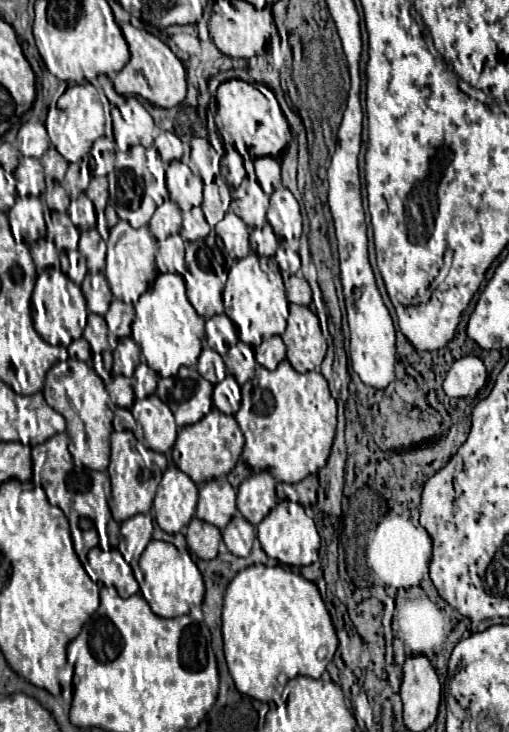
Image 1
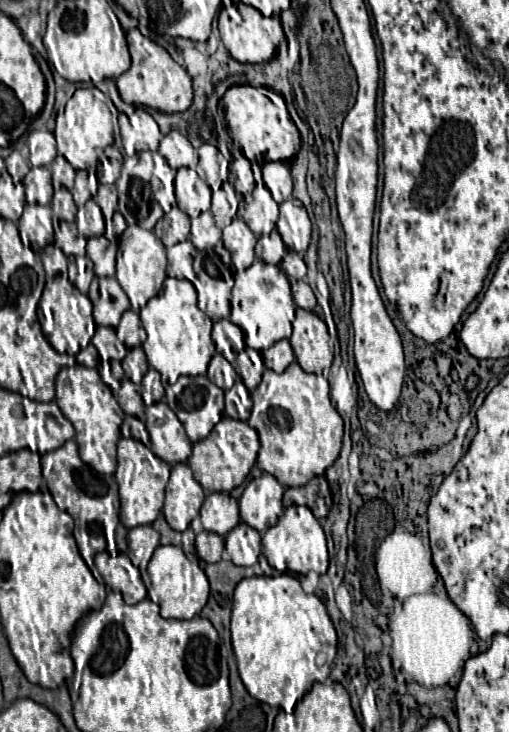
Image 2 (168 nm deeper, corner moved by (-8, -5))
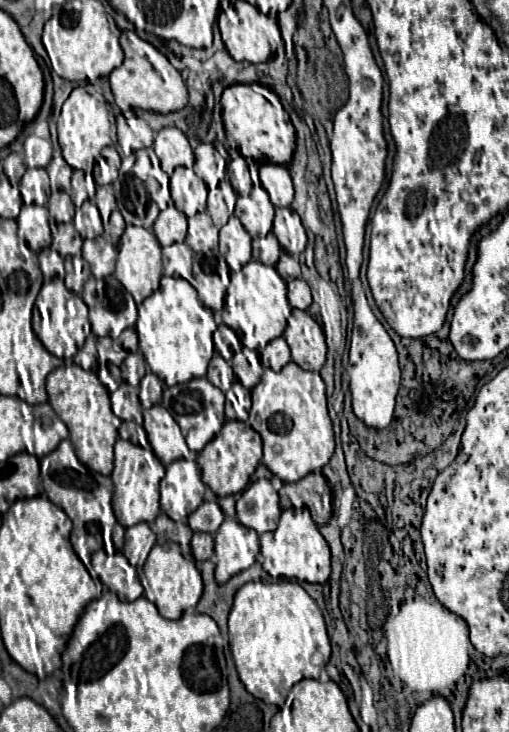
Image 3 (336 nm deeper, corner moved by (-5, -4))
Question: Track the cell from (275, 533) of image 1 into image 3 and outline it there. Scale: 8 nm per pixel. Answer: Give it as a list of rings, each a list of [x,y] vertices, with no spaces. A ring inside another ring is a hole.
[[[307,508],[283,510],[277,530],[261,534],[259,544],[261,544],[261,564],[273,578],[305,580],[305,582],[323,584],[331,574],[329,544],[321,536],[317,524],[311,520],[311,514]]]

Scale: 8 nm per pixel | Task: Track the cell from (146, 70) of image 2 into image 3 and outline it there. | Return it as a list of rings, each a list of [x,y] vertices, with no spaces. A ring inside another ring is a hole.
[[[123,30],[121,32],[121,48],[125,52],[125,60],[119,68],[115,68],[109,76],[111,90],[115,96],[115,104],[119,106],[122,115],[131,127],[131,121],[140,122],[141,110],[151,110],[151,112],[177,112],[185,108],[187,104],[187,86],[181,78],[181,74],[171,66],[171,62],[149,42],[141,40],[135,32]]]

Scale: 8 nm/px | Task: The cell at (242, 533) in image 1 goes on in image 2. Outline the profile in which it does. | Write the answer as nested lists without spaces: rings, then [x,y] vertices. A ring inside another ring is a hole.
[[[238,523],[224,539],[224,547],[232,557],[232,563],[238,567],[250,567],[258,561],[262,553],[260,533],[244,523]]]

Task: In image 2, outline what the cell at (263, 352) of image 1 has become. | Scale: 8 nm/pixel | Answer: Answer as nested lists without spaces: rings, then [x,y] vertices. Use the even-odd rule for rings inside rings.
[[[288,339],[274,343],[270,349],[262,353],[262,357],[264,357],[264,365],[276,373],[282,373],[294,361],[294,353]]]

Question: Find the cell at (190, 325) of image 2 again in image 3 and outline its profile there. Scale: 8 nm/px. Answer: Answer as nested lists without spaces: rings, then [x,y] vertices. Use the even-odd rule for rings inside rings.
[[[163,276],[159,290],[143,300],[135,324],[139,334],[139,350],[143,352],[146,364],[167,386],[205,376],[213,356],[211,336],[215,328],[217,324],[213,320],[213,312],[199,302],[195,288],[187,280],[169,276]]]

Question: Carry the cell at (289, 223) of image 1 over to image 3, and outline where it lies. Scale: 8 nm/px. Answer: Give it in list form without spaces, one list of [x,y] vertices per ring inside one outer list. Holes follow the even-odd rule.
[[[277,208],[272,232],[275,232],[281,248],[289,254],[301,254],[307,244],[307,234],[301,224],[301,218],[293,208]]]

